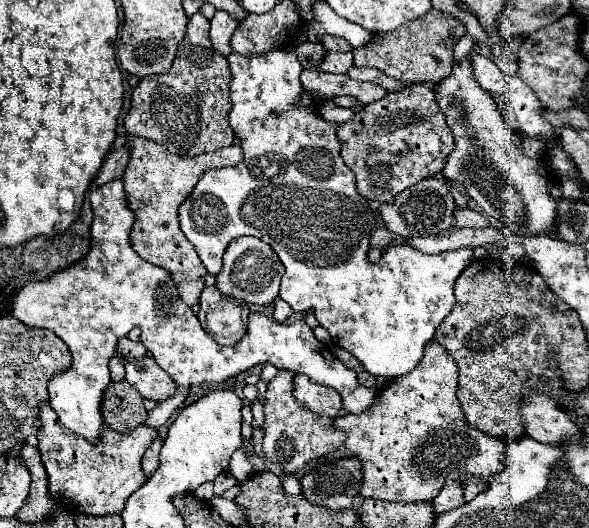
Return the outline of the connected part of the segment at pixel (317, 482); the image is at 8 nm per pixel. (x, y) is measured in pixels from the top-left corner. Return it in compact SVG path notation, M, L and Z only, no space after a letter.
M357 458L323 462L305 474L301 484L303 496L313 504L333 510L351 508L361 486L361 462Z

